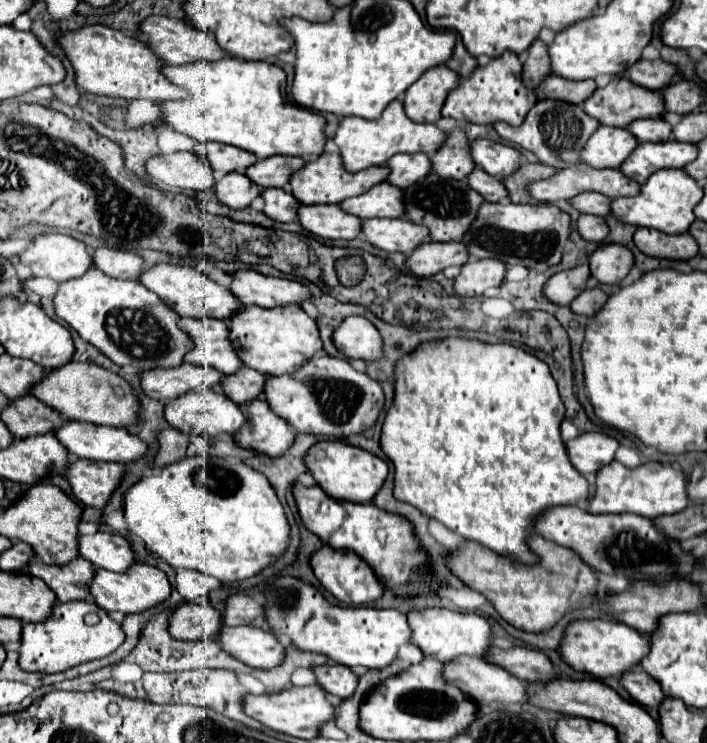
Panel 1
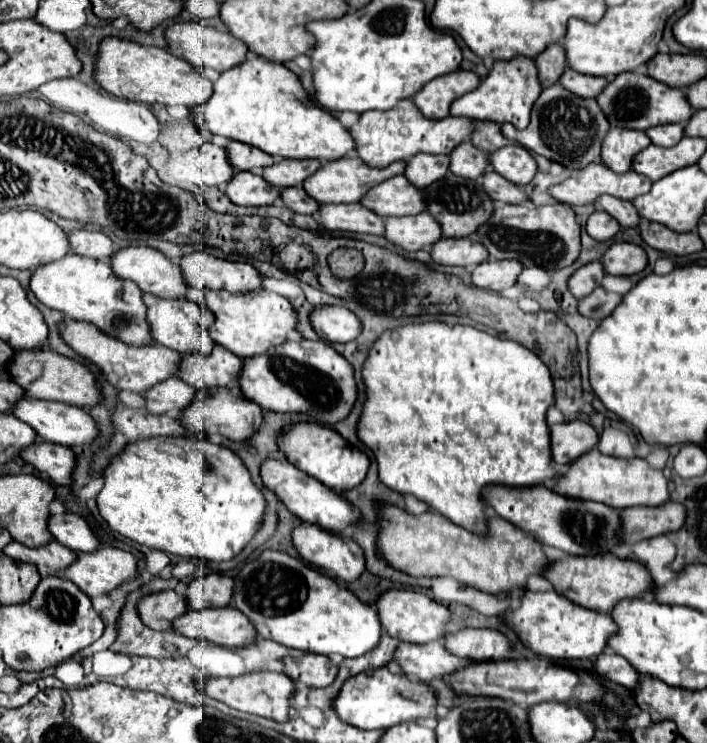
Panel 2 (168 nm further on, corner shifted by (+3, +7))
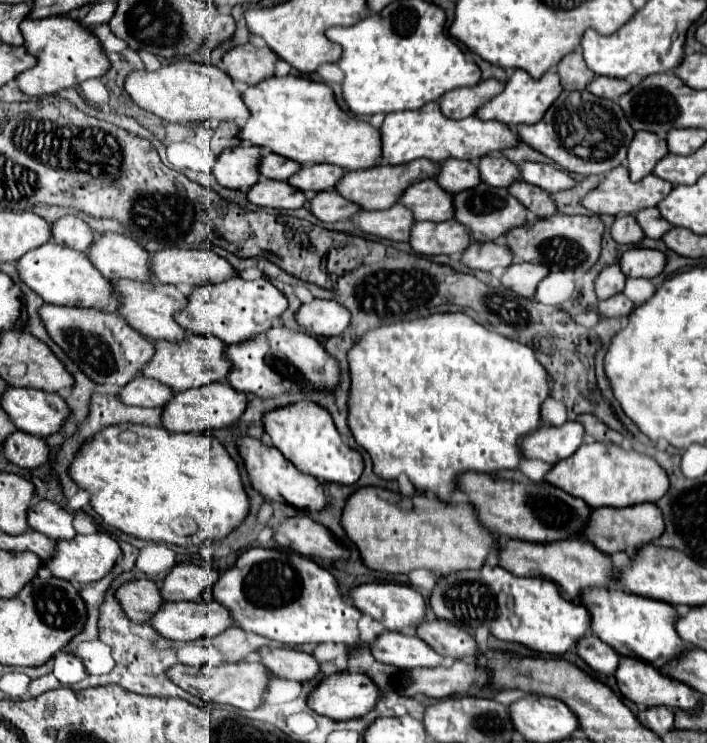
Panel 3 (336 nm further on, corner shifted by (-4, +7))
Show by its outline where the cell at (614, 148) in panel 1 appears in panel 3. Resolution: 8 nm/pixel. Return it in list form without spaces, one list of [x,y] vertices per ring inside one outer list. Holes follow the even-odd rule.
[[[636,133],[628,149],[628,169],[632,181],[642,181],[652,173],[654,165],[668,155],[668,145],[654,133]]]

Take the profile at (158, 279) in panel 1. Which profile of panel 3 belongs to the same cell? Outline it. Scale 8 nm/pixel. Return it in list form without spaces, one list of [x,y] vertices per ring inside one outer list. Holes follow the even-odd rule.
[[[102,233],[98,235],[88,253],[92,265],[106,279],[110,277],[128,277],[136,281],[150,281],[148,277],[148,257],[150,253],[140,247],[134,239],[122,233]]]

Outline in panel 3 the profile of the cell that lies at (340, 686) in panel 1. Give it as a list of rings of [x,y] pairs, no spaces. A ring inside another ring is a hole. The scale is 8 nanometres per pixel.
[[[260,647],[256,651],[264,667],[280,679],[294,679],[294,681],[308,681],[318,673],[318,661],[302,651],[294,649],[272,649]]]

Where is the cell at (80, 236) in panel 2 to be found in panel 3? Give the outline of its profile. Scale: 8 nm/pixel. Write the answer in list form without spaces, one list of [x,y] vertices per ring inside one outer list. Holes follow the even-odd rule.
[[[64,215],[52,223],[52,241],[80,249],[88,253],[88,245],[92,243],[92,231],[90,227],[76,215]]]

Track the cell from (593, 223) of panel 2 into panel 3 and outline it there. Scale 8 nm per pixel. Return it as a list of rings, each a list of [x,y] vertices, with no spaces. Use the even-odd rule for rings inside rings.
[[[626,215],[618,217],[612,225],[612,237],[616,243],[626,243],[626,245],[638,245],[644,239],[644,231],[638,225],[636,217]]]

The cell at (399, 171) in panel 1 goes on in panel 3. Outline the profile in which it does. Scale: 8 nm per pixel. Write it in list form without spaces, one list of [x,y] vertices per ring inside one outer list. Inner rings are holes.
[[[446,161],[442,163],[440,175],[436,177],[440,187],[448,193],[460,193],[464,189],[474,189],[482,183],[478,163],[470,161]]]

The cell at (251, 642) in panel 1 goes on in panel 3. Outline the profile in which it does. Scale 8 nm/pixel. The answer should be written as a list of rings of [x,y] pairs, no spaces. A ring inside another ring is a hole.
[[[164,601],[150,617],[150,627],[162,637],[172,641],[194,641],[200,637],[214,637],[232,627],[228,609],[218,603],[192,603],[192,601]]]

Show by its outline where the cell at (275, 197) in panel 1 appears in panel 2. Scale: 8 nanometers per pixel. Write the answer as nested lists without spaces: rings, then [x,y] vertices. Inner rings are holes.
[[[285,187],[279,189],[279,199],[283,201],[285,207],[289,207],[295,213],[305,213],[305,215],[313,215],[319,209],[319,203],[313,201],[307,193],[303,193],[303,187]]]

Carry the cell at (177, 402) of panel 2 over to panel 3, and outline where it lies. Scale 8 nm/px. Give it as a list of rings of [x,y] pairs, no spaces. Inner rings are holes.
[[[138,375],[130,383],[126,383],[116,397],[124,405],[162,407],[162,405],[166,405],[170,401],[172,395],[174,395],[174,391],[170,391],[166,385],[160,385],[150,377]]]

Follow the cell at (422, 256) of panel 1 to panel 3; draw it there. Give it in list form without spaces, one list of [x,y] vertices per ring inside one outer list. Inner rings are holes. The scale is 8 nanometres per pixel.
[[[474,241],[468,247],[468,251],[464,251],[462,263],[466,263],[470,269],[480,269],[480,271],[492,271],[494,267],[510,267],[512,251],[494,241],[490,241],[490,243]]]

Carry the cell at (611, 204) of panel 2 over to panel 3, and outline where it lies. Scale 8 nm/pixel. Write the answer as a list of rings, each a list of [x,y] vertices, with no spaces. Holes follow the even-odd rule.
[[[656,207],[642,209],[640,213],[636,213],[636,219],[644,229],[646,237],[652,237],[652,239],[662,239],[662,235],[666,235],[672,229],[672,225],[668,225],[668,221],[660,215]]]

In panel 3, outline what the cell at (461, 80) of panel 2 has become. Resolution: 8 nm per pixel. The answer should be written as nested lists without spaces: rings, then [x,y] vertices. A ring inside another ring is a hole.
[[[486,79],[474,87],[462,87],[462,89],[448,91],[438,103],[446,117],[464,119],[464,117],[472,117],[486,101],[496,97],[500,89],[504,89],[500,81]]]

